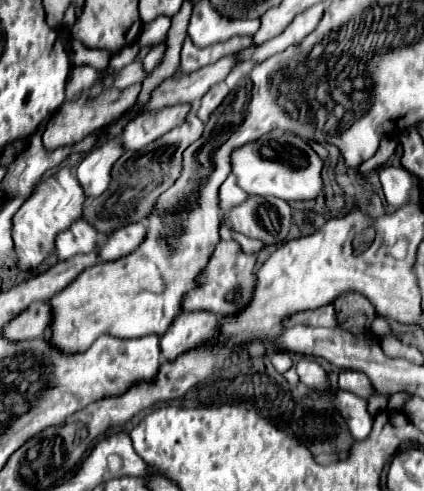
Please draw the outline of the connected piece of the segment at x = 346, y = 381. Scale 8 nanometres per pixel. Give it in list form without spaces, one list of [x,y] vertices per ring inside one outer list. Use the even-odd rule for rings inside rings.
[[[350,369],[343,370],[338,374],[338,385],[340,389],[350,391],[359,396],[368,396],[371,393],[371,389],[368,390],[368,385],[370,385],[368,382],[369,379],[364,373]],[[363,381],[366,384],[365,393],[364,390],[361,392],[361,383]]]

